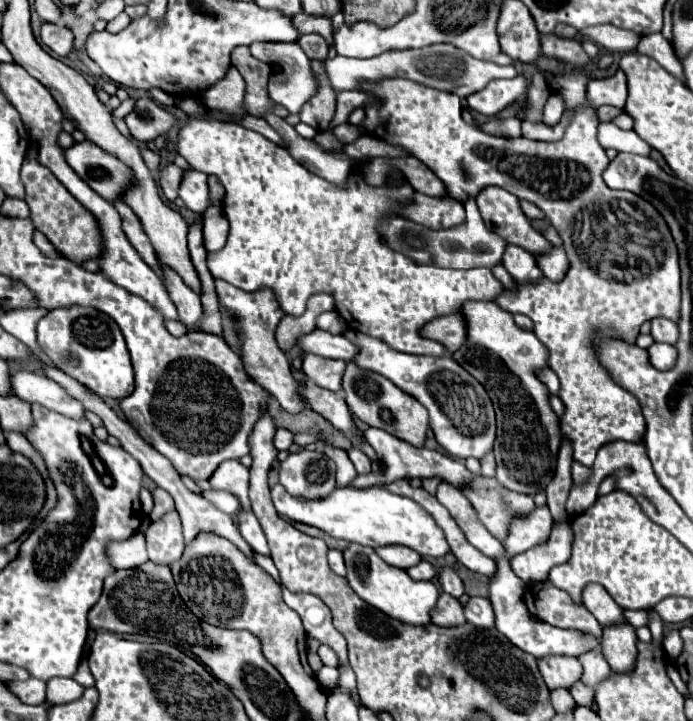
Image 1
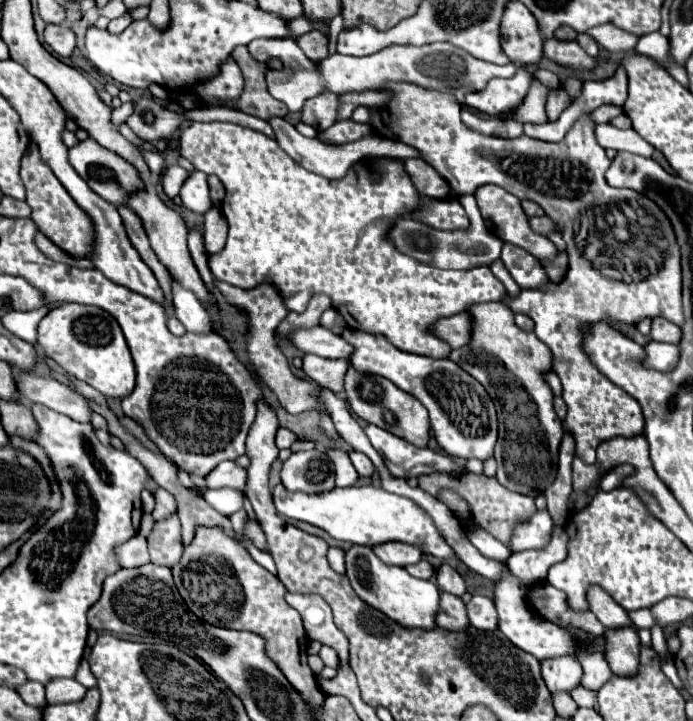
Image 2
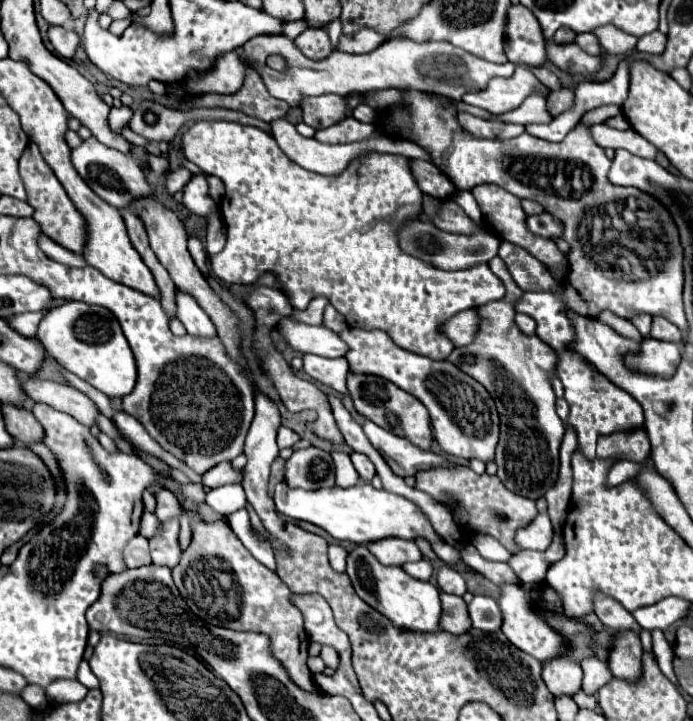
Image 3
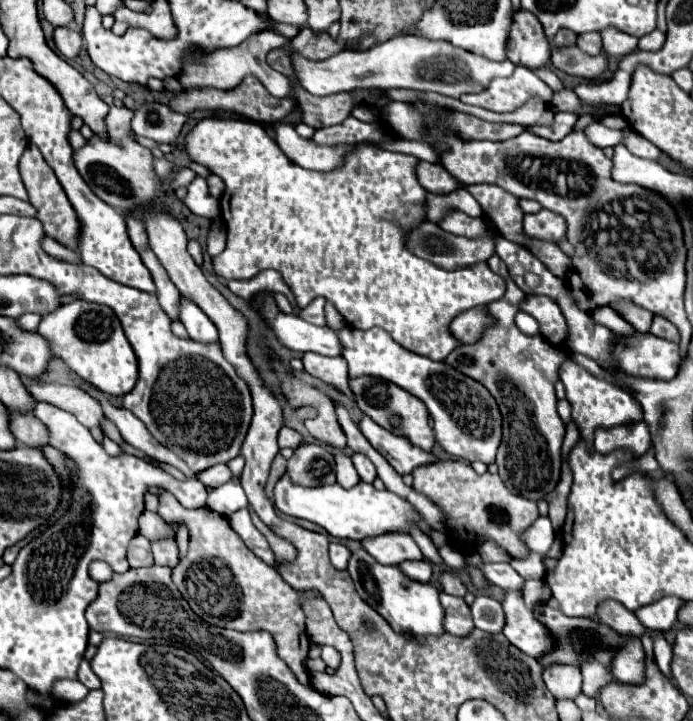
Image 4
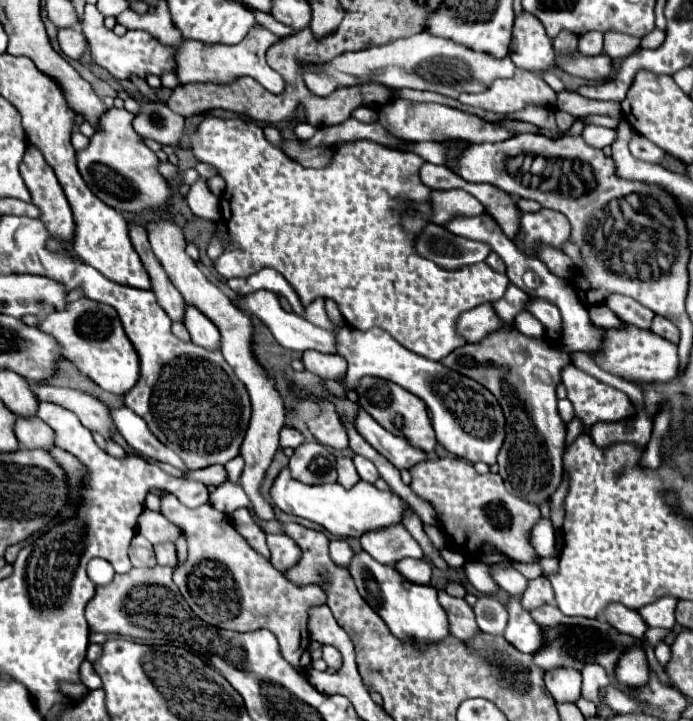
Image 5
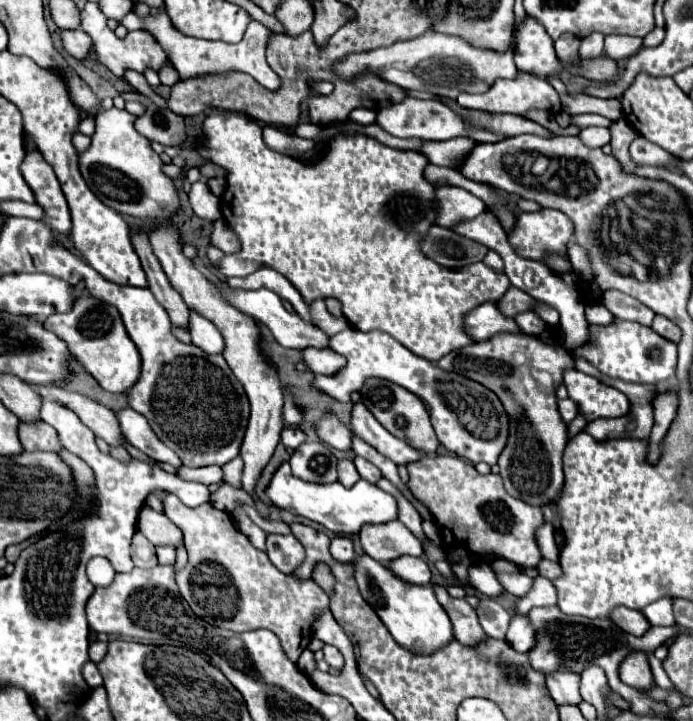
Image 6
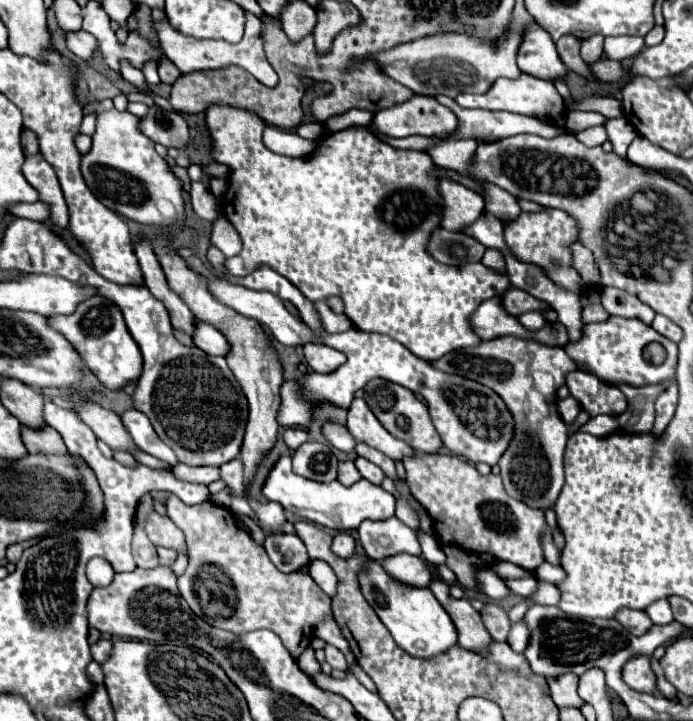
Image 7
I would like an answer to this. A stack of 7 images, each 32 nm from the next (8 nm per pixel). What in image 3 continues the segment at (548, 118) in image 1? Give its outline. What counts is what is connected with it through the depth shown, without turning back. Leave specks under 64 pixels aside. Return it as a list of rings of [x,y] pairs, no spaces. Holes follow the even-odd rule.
[[[562,88],[558,92],[550,92],[550,114],[556,116],[568,108],[574,108],[574,92],[570,88]]]

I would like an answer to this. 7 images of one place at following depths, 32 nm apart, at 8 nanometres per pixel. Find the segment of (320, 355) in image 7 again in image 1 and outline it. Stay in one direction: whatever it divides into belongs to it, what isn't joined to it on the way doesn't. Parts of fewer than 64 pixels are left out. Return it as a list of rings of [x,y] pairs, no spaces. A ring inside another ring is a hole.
[[[304,354],[304,374],[318,386],[340,392],[342,390],[342,374],[346,370],[346,362],[318,358],[316,354]]]

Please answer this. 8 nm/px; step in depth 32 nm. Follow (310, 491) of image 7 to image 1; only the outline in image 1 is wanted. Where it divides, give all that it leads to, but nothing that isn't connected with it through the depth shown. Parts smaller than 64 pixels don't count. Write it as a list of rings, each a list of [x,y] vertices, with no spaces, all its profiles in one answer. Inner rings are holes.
[[[276,484],[272,488],[272,500],[278,514],[296,522],[316,526],[326,534],[346,542],[356,542],[370,548],[386,544],[404,544],[414,548],[420,556],[436,556],[436,558],[442,558],[450,552],[450,546],[442,530],[436,526],[434,518],[422,506],[418,506],[410,498],[392,494],[382,486],[370,486],[370,488],[346,486],[346,488],[336,488],[326,498],[310,500],[310,498],[294,498],[292,494],[286,494],[286,490],[280,484]]]

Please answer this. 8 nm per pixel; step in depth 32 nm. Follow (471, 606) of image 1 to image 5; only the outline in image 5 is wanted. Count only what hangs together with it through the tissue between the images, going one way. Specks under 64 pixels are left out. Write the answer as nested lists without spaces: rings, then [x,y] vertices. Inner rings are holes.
[[[480,596],[474,614],[478,620],[478,626],[482,632],[492,634],[492,636],[502,636],[506,626],[508,626],[508,612],[506,608],[492,596]]]

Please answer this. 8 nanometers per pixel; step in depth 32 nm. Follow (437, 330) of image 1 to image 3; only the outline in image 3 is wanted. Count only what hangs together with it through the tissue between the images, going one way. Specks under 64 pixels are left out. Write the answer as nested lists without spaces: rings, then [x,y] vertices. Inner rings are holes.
[[[476,308],[464,310],[462,314],[456,314],[454,318],[450,318],[450,322],[444,324],[444,334],[448,338],[452,338],[454,346],[466,346],[466,344],[474,342],[480,322],[482,322],[482,318]]]

